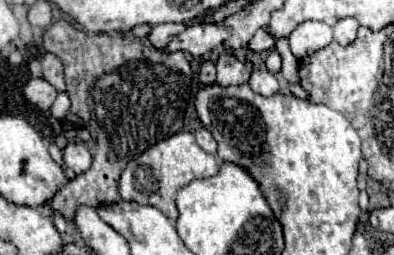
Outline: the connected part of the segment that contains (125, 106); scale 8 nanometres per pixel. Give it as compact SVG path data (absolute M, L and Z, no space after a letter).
M57 20L47 28L43 46L63 60L71 112L97 132L91 168L67 182L55 198L47 202L47 210L65 220L73 220L79 206L99 208L119 202L117 184L127 162L143 154L155 142L181 130L191 96L193 70L181 50L161 52L139 38L125 38L121 34L87 34L67 20Z

